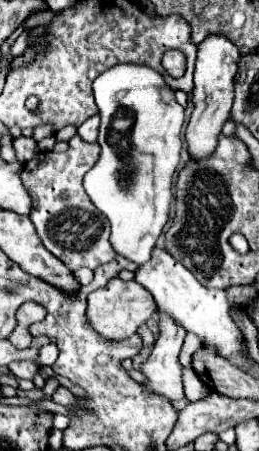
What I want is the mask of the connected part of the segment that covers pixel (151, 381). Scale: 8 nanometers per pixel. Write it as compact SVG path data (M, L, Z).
M160 317L160 337L156 339L148 359L140 365L140 371L146 379L142 385L150 393L166 397L170 401L186 399L182 365L178 361L184 335L186 333L180 329L180 325L168 321L168 317Z

